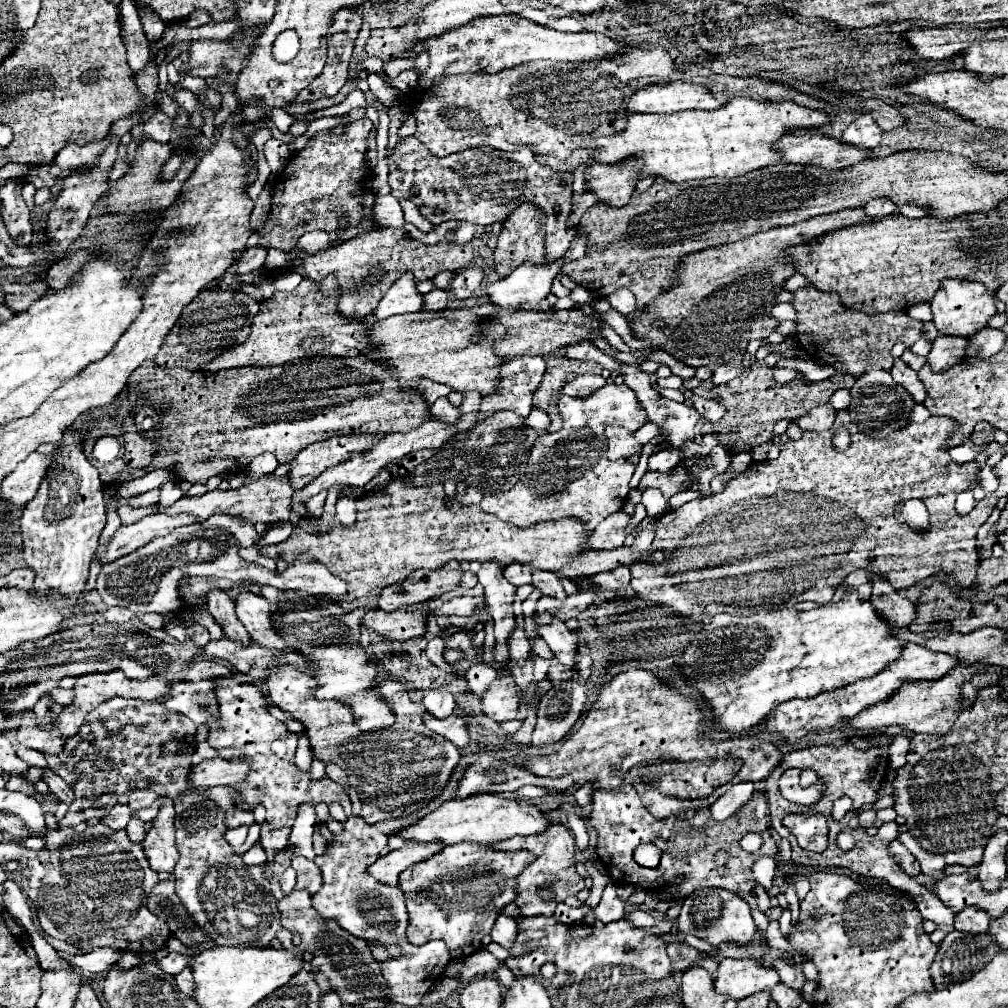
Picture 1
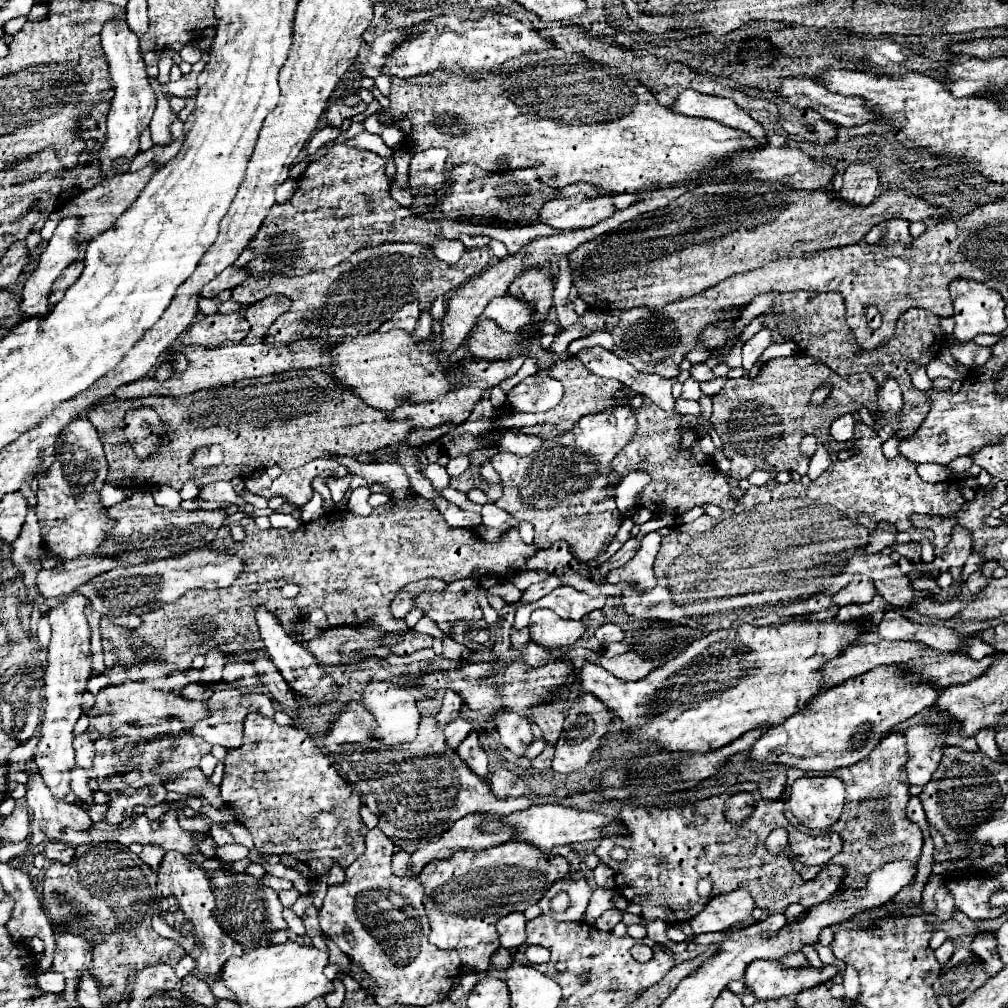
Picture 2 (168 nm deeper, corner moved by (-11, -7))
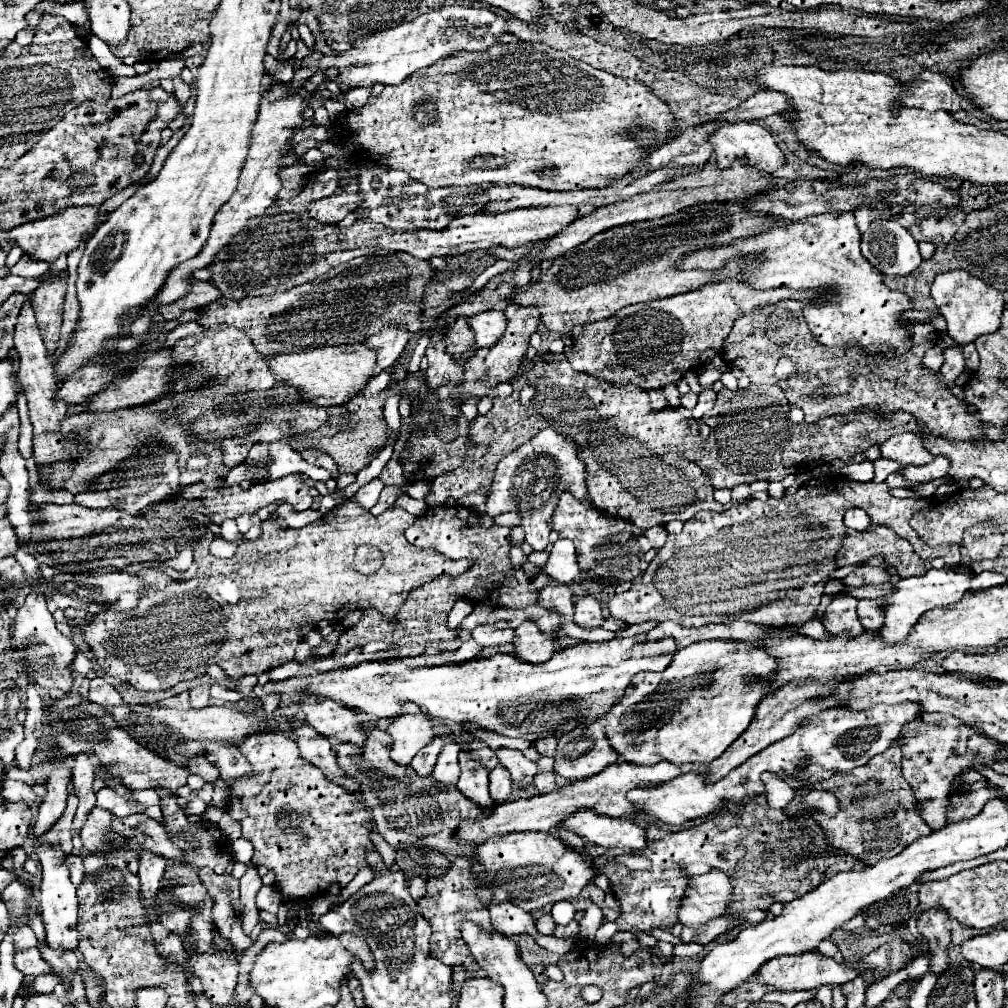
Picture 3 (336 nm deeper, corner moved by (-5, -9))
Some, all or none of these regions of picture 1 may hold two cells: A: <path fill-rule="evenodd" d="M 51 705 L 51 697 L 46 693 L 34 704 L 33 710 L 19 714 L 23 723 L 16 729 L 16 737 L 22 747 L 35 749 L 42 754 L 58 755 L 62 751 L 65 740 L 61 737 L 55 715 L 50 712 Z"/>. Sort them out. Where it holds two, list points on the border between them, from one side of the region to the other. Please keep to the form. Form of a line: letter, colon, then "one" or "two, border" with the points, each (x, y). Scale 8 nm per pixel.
A: two, border (33, 710), (36, 720), (40, 724), (54, 719)

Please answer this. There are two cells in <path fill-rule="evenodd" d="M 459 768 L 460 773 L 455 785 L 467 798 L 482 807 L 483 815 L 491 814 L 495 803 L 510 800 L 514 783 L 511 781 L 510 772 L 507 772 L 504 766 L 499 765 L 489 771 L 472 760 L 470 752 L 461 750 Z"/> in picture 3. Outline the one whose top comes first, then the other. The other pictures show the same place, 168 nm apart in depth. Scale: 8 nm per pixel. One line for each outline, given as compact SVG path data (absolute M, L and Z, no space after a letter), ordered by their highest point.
M461 750L459 753L459 768L460 773L455 785L467 798L482 807L483 815L491 814L495 803L489 793L489 770L472 760L467 750Z
M499 765L489 771L489 793L494 803L504 803L510 800L514 783L511 781L507 768Z

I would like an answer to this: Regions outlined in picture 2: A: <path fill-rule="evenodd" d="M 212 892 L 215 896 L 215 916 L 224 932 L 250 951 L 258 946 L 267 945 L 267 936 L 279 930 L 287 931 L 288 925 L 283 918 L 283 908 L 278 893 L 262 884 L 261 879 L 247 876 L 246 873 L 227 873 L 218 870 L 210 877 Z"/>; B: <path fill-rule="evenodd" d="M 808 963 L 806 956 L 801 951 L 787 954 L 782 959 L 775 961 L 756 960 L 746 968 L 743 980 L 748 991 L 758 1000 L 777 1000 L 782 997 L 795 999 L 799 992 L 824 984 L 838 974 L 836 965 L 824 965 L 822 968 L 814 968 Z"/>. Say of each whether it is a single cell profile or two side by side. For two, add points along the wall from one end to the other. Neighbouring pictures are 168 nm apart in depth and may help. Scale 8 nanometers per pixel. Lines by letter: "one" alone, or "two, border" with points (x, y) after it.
A: one
B: two, border (781, 959), (783, 963), (792, 967), (808, 965)

